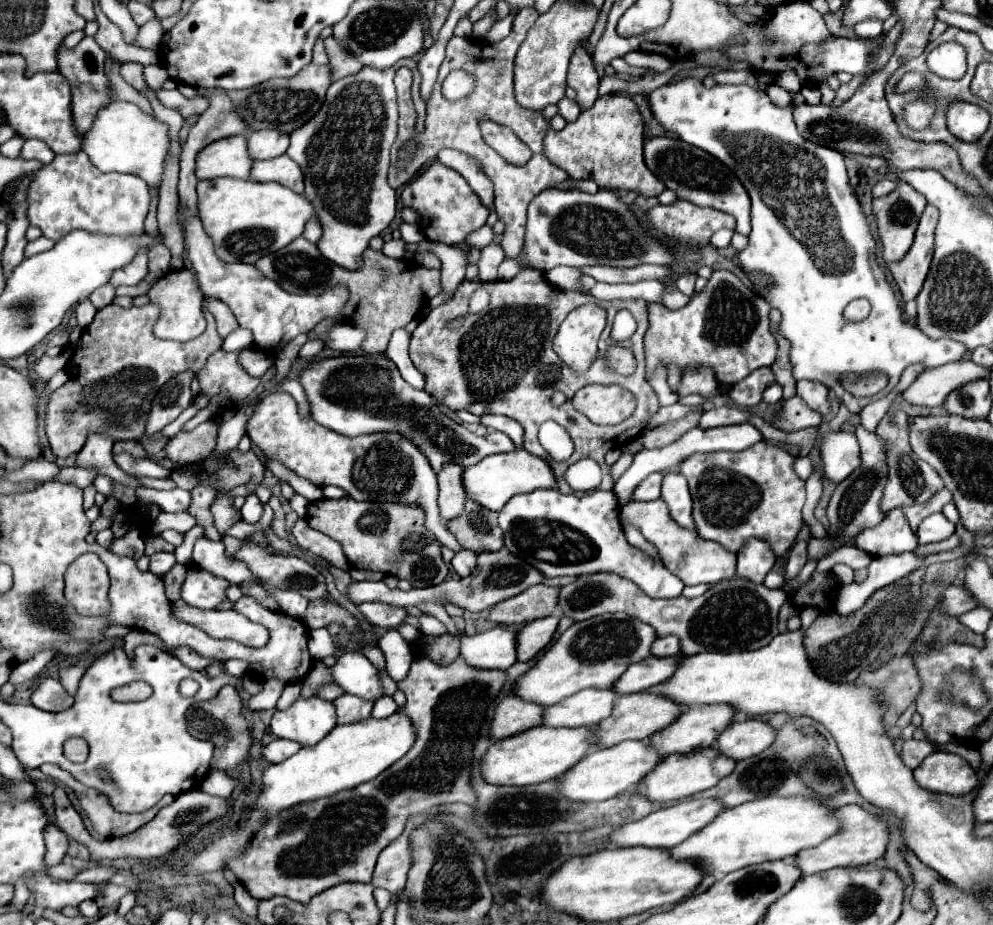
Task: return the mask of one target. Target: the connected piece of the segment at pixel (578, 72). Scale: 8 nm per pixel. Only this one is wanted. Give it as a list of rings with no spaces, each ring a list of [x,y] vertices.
[[[577,48],[571,64],[569,64],[569,76],[567,76],[567,84],[577,92],[577,104],[587,110],[595,104],[597,96],[597,88],[599,88],[599,76],[593,68],[591,56],[583,50]]]

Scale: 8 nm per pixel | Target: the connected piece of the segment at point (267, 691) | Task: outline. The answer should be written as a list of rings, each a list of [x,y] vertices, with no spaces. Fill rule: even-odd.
[[[279,680],[265,682],[265,688],[259,694],[255,694],[255,696],[249,698],[247,708],[249,710],[271,710],[271,708],[275,708],[275,704],[277,704],[283,688],[285,688],[285,684],[281,684]]]

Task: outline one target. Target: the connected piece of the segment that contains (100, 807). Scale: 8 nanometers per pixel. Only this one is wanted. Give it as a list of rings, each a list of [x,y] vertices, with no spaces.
[[[43,764],[41,772],[47,774],[47,776],[51,776],[57,782],[63,782],[71,790],[75,790],[75,796],[79,798],[81,808],[87,812],[93,828],[101,836],[105,836],[105,838],[117,838],[117,836],[125,836],[125,834],[135,832],[137,828],[141,828],[143,824],[147,824],[163,806],[171,804],[173,798],[175,798],[173,794],[167,794],[167,796],[163,796],[159,803],[157,803],[157,806],[153,806],[147,812],[141,812],[141,814],[119,814],[119,812],[113,810],[113,806],[109,804],[107,796],[99,794],[93,788],[83,786],[81,782],[77,782],[69,772],[61,770],[59,766],[55,766],[55,764]]]

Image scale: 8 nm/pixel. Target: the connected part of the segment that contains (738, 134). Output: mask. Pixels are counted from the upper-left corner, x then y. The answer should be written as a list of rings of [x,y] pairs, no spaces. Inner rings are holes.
[[[695,76],[673,80],[673,84],[669,82],[649,94],[649,110],[667,132],[673,132],[679,140],[713,154],[717,160],[729,166],[747,188],[751,196],[753,230],[749,234],[747,248],[739,254],[739,264],[743,272],[761,270],[773,278],[773,286],[767,290],[765,298],[783,314],[781,334],[791,342],[795,380],[819,380],[827,388],[833,388],[835,396],[851,412],[861,412],[861,408],[865,408],[869,402],[889,394],[897,386],[901,372],[907,366],[923,364],[927,370],[947,362],[959,362],[967,348],[951,338],[929,338],[903,318],[895,290],[887,284],[883,270],[875,268],[873,272],[871,268],[869,256],[875,254],[877,242],[849,184],[843,154],[805,140],[797,132],[793,108],[795,100],[791,100],[787,106],[778,107],[763,90],[755,90],[747,84],[715,84],[713,88],[705,88]],[[764,138],[766,147],[770,148],[760,148]],[[855,298],[867,298],[873,306],[871,314],[861,322],[851,322],[843,316],[845,306]],[[871,372],[883,372],[889,378],[889,384],[875,396],[857,398],[841,384],[841,374],[865,376]]]

